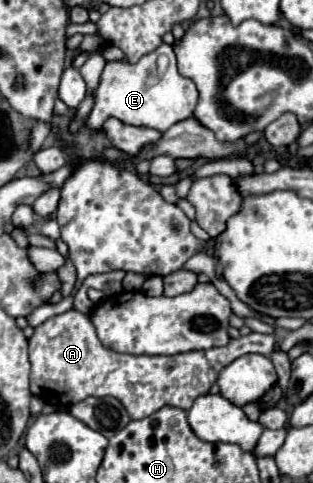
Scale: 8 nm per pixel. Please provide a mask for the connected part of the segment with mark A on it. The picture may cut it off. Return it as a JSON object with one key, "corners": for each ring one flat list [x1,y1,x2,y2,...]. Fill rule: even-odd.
{"corners":[[70,309,38,325,34,329,34,335,30,337,30,363,32,363,30,391,42,401,52,403,56,407,70,407,86,397,110,395,116,397,126,407,132,419,144,419,162,409,164,405,188,411,198,395,210,391,212,383,216,381,216,377,224,367,228,367,236,357,248,353,262,353,268,359,272,359,278,373,278,385,282,393,288,395,290,359,288,353,276,349,274,335,250,333,246,337,232,339,224,347,212,347,208,351,188,351,170,357,126,355,104,347,96,337,96,329,90,317,76,309],[196,371,198,371,198,385,192,385]]}

